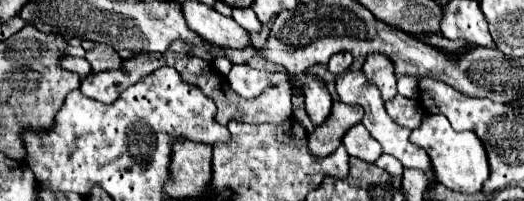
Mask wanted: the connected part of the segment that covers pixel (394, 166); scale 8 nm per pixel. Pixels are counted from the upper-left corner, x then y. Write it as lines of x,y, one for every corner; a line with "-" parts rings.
381,154
381,156
377,158
375,166
383,168
387,174
391,174
391,176
395,176
395,178
399,178
399,176
403,174
403,166
401,166
401,162
395,160
395,158
389,156
389,154

